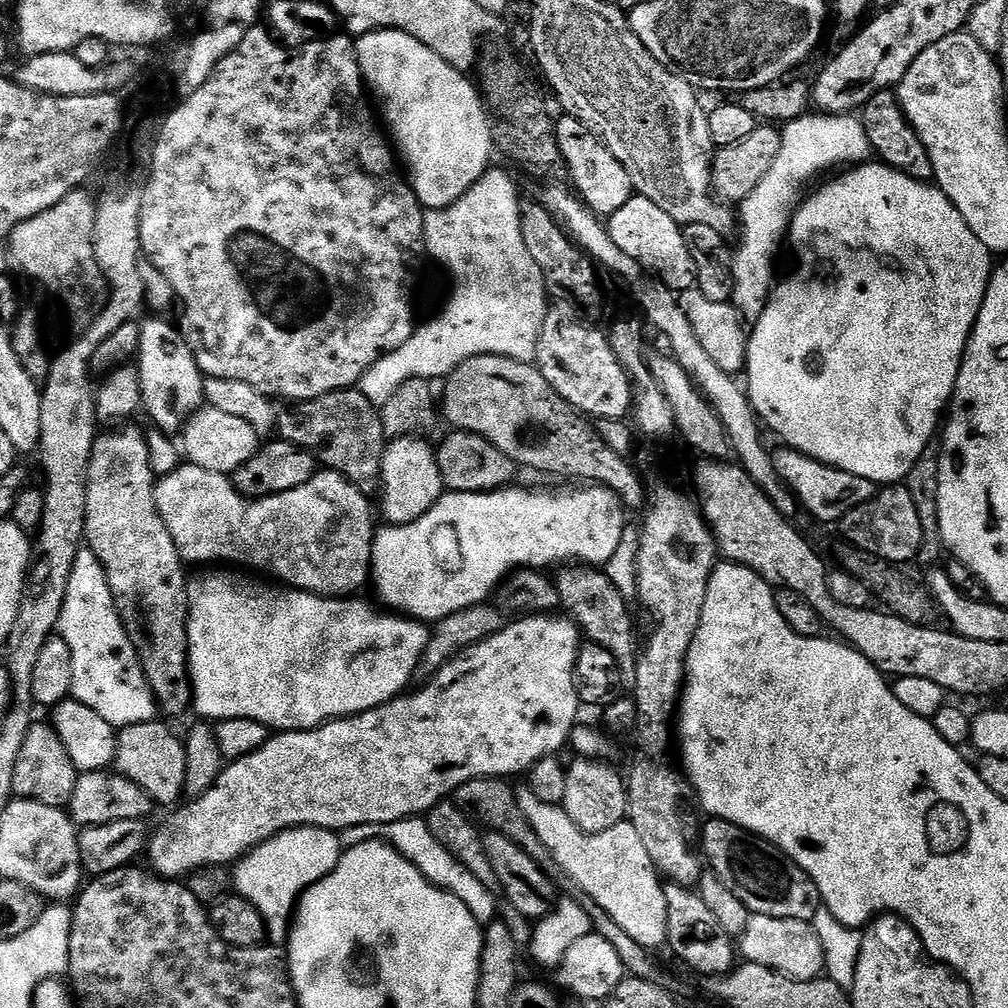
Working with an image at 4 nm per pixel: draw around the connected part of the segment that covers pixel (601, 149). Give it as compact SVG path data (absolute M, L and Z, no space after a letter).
M567 114L561 115L556 121L556 141L564 159L566 176L572 179L571 187L590 211L607 218L622 210L622 206L632 199L634 189L630 174L626 174L626 166L622 166L622 162L610 154L608 147L581 120L575 120Z

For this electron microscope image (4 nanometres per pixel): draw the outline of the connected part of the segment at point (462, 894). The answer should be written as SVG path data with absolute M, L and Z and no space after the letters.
M409 818L407 820L399 820L398 822L390 822L389 824L367 824L366 826L354 826L346 828L339 833L340 843L345 849L353 848L361 845L362 842L370 840L385 841L397 852L400 852L406 859L411 861L413 865L423 874L428 881L436 887L450 892L459 898L460 901L466 903L470 911L483 914L490 912L494 908L495 893L484 886L478 878L474 878L470 874L464 864L459 863L452 854L432 834L428 829L427 823L420 818Z

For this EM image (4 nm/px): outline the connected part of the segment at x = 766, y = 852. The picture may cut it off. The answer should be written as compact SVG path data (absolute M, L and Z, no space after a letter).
M712 818L707 822L709 824L705 826L704 832L712 844L706 845L705 848L703 845L703 859L707 863L709 860L710 863L716 864L712 866L717 878L731 894L745 904L749 913L783 920L815 921L818 911L816 884L793 860L788 859L768 840L745 834L725 820Z

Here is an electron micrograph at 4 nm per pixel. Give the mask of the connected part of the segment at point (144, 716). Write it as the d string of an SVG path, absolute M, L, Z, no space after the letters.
M87 546L81 547L74 570L70 570L70 586L66 590L58 634L70 646L72 655L71 699L90 706L94 714L117 730L131 724L151 724L157 719L156 700L116 612L102 562L98 562Z

